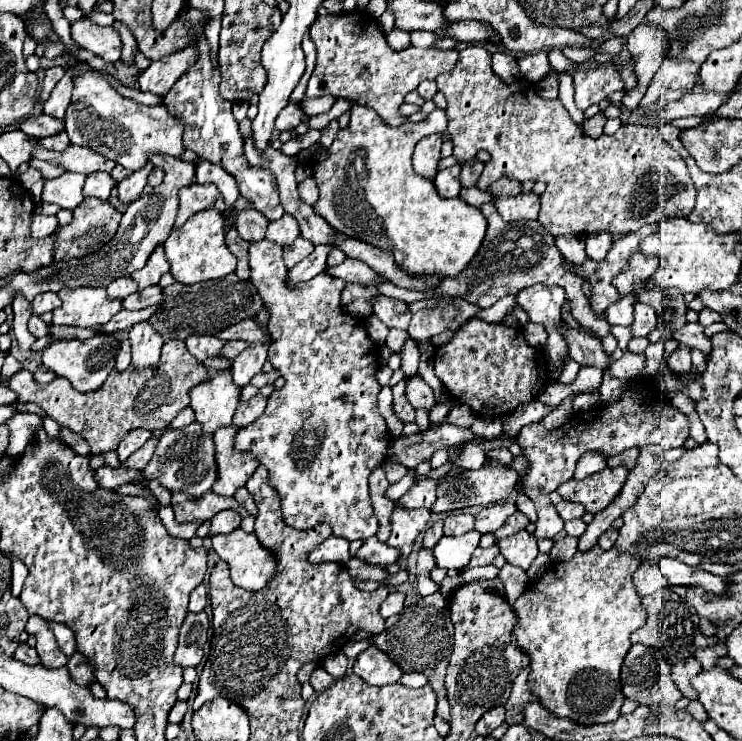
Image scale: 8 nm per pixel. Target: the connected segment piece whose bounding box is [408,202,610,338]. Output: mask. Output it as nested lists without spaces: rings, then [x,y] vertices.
[[[494,202],[484,204],[482,208],[484,218],[488,220],[488,230],[484,236],[484,242],[480,244],[476,256],[472,262],[462,270],[458,278],[444,278],[432,298],[410,302],[408,310],[414,314],[418,310],[430,310],[436,308],[442,300],[450,298],[462,298],[470,304],[476,304],[480,308],[490,308],[496,300],[502,296],[514,294],[522,288],[534,286],[534,284],[552,284],[566,290],[566,296],[572,306],[572,316],[582,328],[592,330],[598,338],[606,338],[610,334],[610,324],[602,318],[592,314],[590,302],[586,300],[582,292],[582,278],[576,274],[570,274],[566,268],[562,268],[562,254],[554,246],[554,236],[538,222],[538,220],[520,220],[520,222],[504,222],[494,206]]]

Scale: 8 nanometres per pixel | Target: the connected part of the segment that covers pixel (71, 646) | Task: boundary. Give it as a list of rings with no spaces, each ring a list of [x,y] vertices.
[[[48,622],[50,630],[54,630],[54,636],[58,640],[58,646],[64,650],[64,654],[70,658],[72,654],[76,654],[76,638],[74,638],[74,632],[64,626],[64,624],[54,624],[54,622]]]

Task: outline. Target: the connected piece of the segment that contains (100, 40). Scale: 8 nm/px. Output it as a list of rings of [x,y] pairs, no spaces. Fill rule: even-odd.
[[[84,16],[80,20],[70,22],[70,30],[72,30],[72,38],[78,46],[94,52],[102,60],[116,62],[120,58],[122,42],[120,42],[120,34],[112,26],[108,26],[108,28],[96,26],[90,20],[86,20],[86,16]]]

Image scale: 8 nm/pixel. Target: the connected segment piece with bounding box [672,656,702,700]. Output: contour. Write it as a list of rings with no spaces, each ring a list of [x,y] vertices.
[[[690,656],[688,660],[676,662],[676,664],[672,666],[672,678],[674,678],[676,686],[678,686],[678,688],[682,690],[682,694],[688,696],[690,700],[696,698],[696,694],[694,694],[694,690],[692,690],[692,686],[690,686],[690,680],[692,680],[700,670],[702,670],[702,664],[700,664],[694,656]]]

